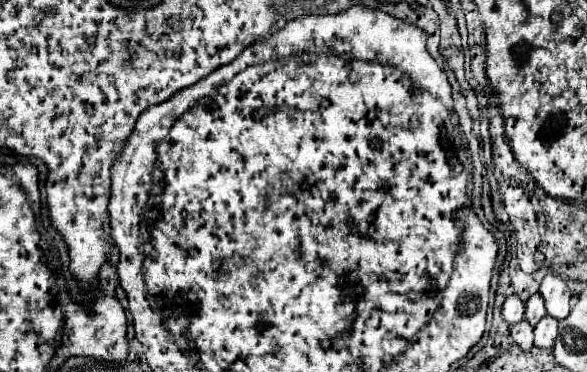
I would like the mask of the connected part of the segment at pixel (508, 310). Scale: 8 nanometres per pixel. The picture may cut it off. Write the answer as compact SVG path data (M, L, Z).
M510 296L506 298L504 306L502 306L502 318L508 326L514 326L518 322L524 320L524 302L518 298L518 296Z

